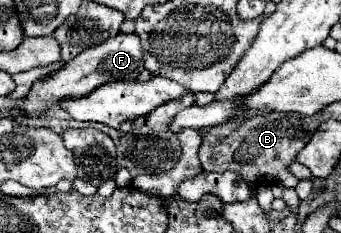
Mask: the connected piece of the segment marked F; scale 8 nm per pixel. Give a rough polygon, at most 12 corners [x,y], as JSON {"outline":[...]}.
{"outline":[[120,33],[38,79],[26,111],[84,97],[144,71],[140,37]]}

